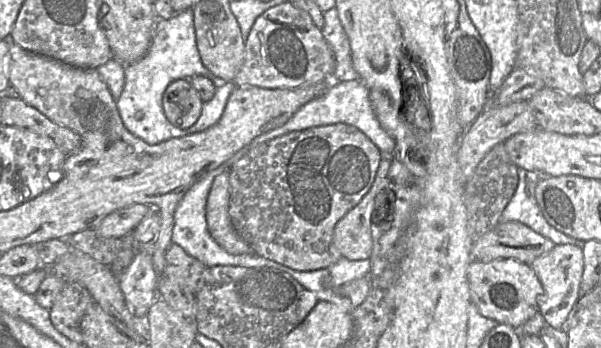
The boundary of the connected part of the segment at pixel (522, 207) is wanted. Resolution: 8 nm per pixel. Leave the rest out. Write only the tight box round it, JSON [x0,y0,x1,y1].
[500,168,584,245]

